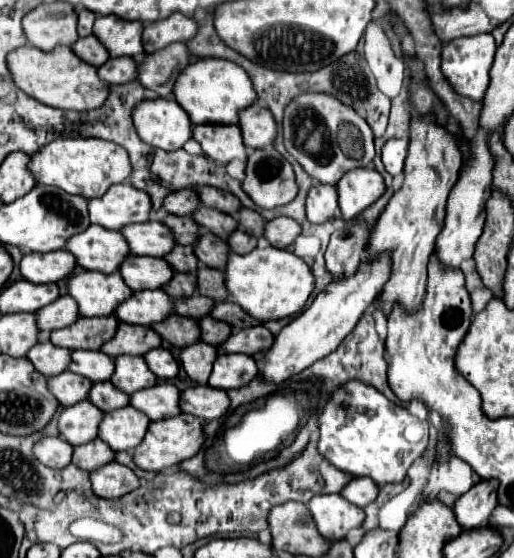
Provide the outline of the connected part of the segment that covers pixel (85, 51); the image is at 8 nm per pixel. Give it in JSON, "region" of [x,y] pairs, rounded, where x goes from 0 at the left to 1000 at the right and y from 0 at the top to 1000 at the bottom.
{"region":[[[187,65],[156,68],[156,72],[140,82],[140,90],[144,90],[144,97],[148,97],[156,108],[163,108],[163,111],[187,118],[187,122],[198,118],[198,115],[214,104],[210,90],[195,79],[195,72],[191,72]]]}

